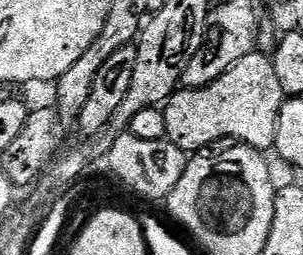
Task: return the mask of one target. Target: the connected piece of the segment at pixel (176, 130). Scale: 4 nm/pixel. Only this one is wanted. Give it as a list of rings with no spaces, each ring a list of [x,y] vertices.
[[[252,53],[241,57],[237,65],[233,65],[217,81],[213,81],[204,87],[194,89],[179,89],[167,99],[162,108],[165,117],[165,129],[167,138],[173,145],[177,145],[188,153],[199,153],[210,143],[218,139],[231,139],[227,141],[238,141],[240,144],[253,147],[256,151],[270,152],[275,146],[277,137],[277,121],[283,108],[285,96],[281,85],[277,82],[277,69],[273,69],[270,58],[263,53]]]

